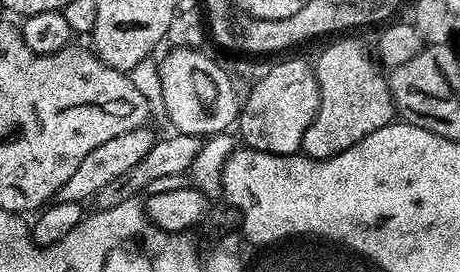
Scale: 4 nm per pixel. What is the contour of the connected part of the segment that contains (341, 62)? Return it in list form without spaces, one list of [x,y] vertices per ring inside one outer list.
[[[342,35],[334,39],[331,45],[326,45],[319,51],[318,62],[315,60],[312,65],[314,74],[318,77],[320,103],[308,131],[304,131],[301,152],[305,156],[315,157],[318,161],[348,151],[348,147],[360,143],[364,135],[372,135],[372,131],[380,131],[380,127],[389,125],[396,117],[394,101],[390,98],[390,87],[379,62],[372,56],[371,50],[370,53],[366,50],[365,43],[357,41],[354,37],[357,36]]]

